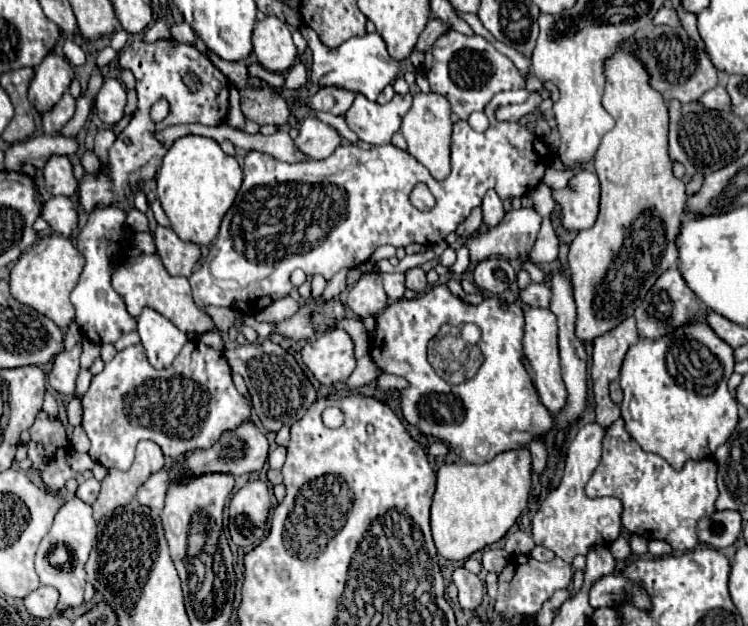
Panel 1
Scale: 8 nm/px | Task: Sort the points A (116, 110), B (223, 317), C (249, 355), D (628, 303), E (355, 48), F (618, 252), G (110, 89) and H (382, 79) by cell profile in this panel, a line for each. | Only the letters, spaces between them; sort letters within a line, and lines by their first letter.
A G
B
C
D F
E H

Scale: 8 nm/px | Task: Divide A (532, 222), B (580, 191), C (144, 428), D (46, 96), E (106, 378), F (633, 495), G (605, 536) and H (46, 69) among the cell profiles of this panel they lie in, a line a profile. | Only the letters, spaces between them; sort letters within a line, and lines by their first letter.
A
B
C E
D H
F
G

